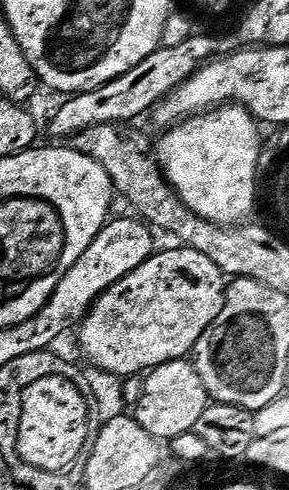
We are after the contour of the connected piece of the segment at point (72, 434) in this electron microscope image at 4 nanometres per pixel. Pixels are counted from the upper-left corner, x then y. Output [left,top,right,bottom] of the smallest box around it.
[16,376,92,471]

